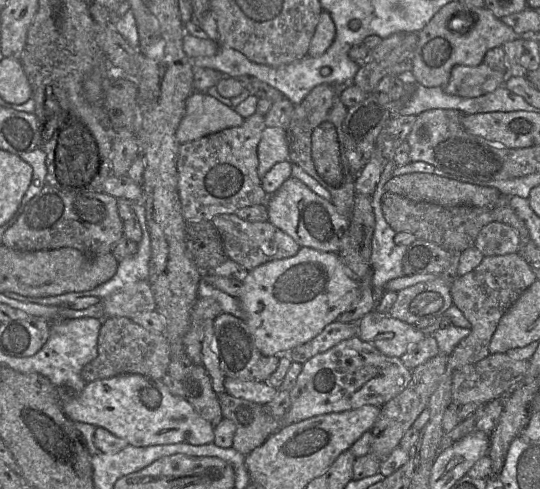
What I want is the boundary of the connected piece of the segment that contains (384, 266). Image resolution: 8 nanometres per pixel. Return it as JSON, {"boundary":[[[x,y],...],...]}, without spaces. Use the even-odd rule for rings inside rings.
{"boundary":[[[393,160],[387,161],[375,192],[371,196],[371,205],[375,217],[371,251],[371,285],[374,291],[373,312],[376,312],[375,307],[385,293],[385,284],[404,275],[402,260],[407,246],[397,245],[394,242],[396,232],[386,222],[381,208],[381,198],[386,192],[385,184],[394,176],[396,167]]]}

